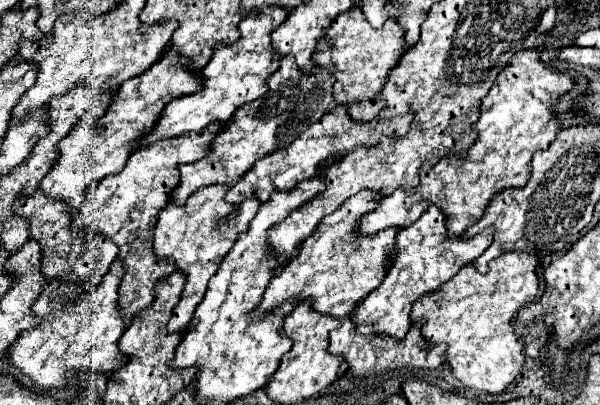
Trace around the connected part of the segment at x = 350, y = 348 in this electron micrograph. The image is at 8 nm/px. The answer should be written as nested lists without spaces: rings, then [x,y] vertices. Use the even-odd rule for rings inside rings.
[[[345,316],[341,320],[341,326],[335,328],[331,332],[331,344],[329,344],[329,352],[331,354],[341,354],[345,358],[345,362],[349,364],[347,372],[359,380],[365,378],[373,378],[373,376],[383,376],[387,370],[393,368],[410,368],[434,370],[445,362],[445,350],[447,344],[427,344],[425,338],[421,336],[421,320],[413,324],[413,328],[407,332],[407,336],[403,340],[397,340],[393,336],[385,336],[385,334],[369,334],[369,336],[361,336],[355,332],[355,324],[351,320],[351,316]]]

